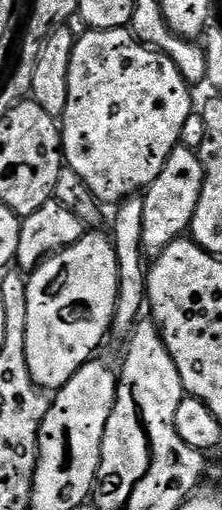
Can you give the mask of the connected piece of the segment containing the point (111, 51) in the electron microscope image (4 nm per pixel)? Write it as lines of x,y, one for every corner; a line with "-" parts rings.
129,28
85,30
82,33
77,36
75,50
71,50
71,70
67,74
67,106
59,117
61,150
64,163
71,170
75,170
75,174
79,174
79,178
83,178
83,182
87,182
87,190
91,190
93,199
105,206
108,204
116,206
129,196
144,193
145,189
151,186
151,182
155,182
155,178
159,178
159,170
163,170
163,165
167,163
171,150
175,150
180,145
183,126
187,123
187,118
194,115
193,96
189,93
192,92
191,86
183,78
183,74
179,74
175,62
171,62
171,58
167,58
161,52
156,52
154,48
140,44

